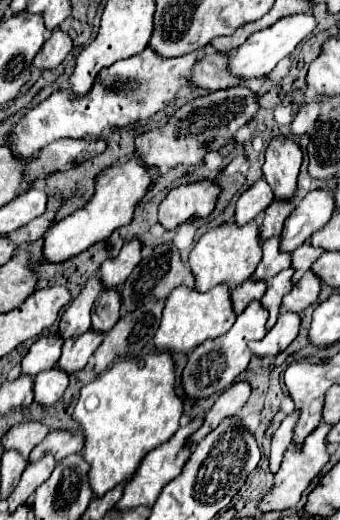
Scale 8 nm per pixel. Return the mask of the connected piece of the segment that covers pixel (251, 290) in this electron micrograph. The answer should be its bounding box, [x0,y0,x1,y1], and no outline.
[231,280,267,314]

